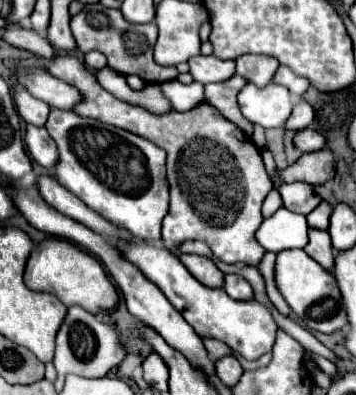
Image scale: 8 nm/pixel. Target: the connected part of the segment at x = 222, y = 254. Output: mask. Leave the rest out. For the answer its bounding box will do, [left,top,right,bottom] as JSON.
[44,53,274,263]

